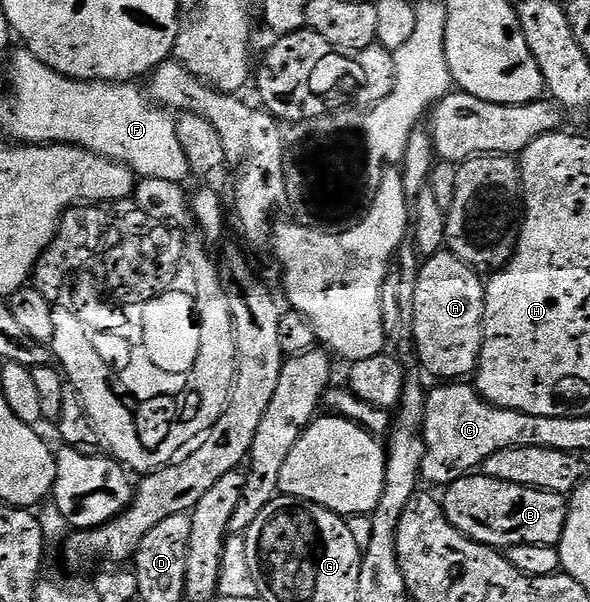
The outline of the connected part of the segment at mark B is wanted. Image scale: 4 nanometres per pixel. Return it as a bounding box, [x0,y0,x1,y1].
[440,474,570,550]

